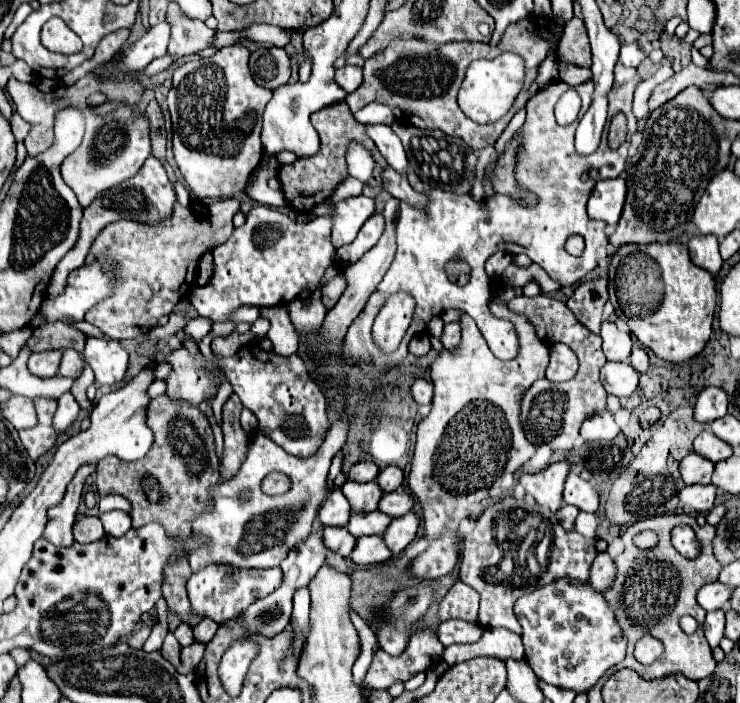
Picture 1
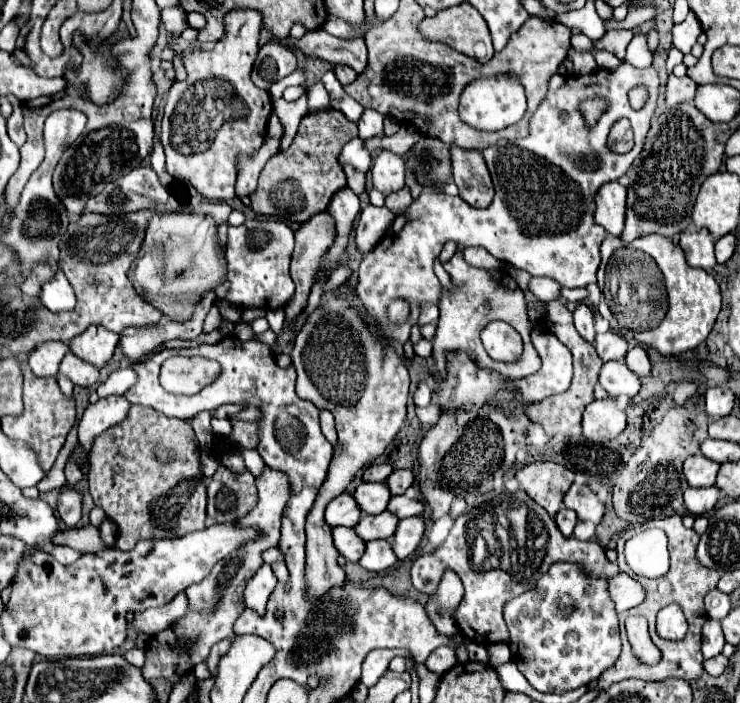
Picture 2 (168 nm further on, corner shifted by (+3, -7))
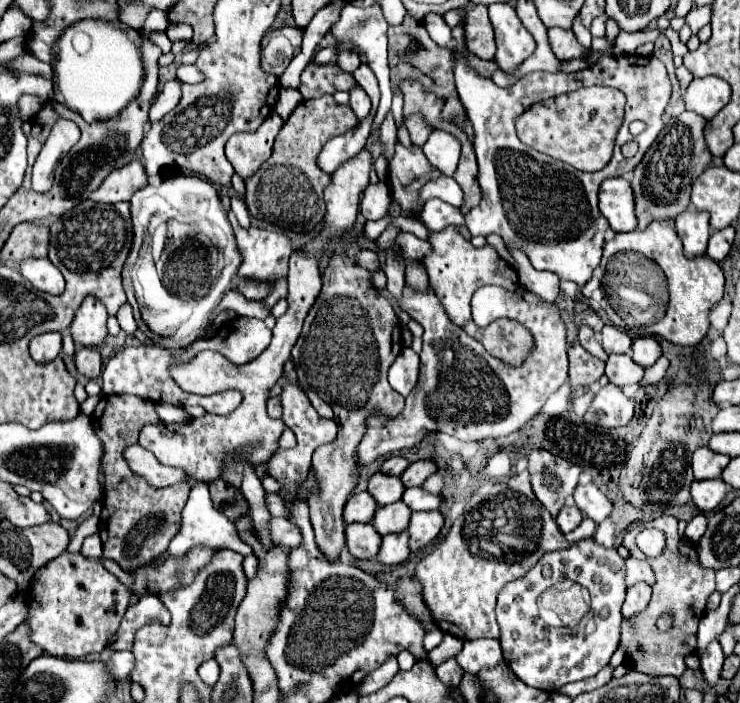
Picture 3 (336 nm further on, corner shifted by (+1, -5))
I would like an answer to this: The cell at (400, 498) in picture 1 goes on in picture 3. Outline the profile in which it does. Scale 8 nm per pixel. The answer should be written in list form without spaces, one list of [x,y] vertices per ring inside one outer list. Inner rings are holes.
[[[410,487],[404,491],[402,501],[412,509],[412,511],[432,511],[438,509],[442,503],[440,495],[428,493],[424,487]]]

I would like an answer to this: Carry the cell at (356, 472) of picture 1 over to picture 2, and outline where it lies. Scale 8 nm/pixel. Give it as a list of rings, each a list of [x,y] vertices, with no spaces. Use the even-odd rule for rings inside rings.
[[[388,463],[370,465],[370,467],[362,473],[362,481],[386,481],[390,473],[392,473],[392,467],[390,467]]]

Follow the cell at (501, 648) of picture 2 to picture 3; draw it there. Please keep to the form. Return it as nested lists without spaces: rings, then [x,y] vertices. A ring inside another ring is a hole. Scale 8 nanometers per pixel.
[[[496,639],[468,641],[456,655],[456,661],[466,673],[476,675],[480,669],[496,667],[502,661],[502,647]]]

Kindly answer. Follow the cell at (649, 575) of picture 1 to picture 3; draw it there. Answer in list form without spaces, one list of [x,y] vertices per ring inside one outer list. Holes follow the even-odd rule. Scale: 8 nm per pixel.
[[[658,517],[658,519],[650,521],[650,523],[640,523],[638,527],[630,529],[630,531],[624,535],[624,547],[628,547],[630,553],[632,553],[634,557],[638,557],[638,559],[644,559],[644,557],[646,557],[646,561],[652,565],[652,569],[654,569],[654,573],[656,573],[656,585],[652,587],[652,599],[650,599],[646,611],[640,613],[640,617],[636,615],[634,619],[622,623],[622,645],[628,649],[628,661],[630,661],[634,667],[642,669],[642,673],[648,673],[648,675],[674,675],[674,677],[680,677],[680,675],[684,673],[684,669],[686,669],[684,657],[696,651],[696,625],[700,623],[700,617],[704,615],[708,597],[714,593],[714,573],[716,573],[716,571],[714,571],[714,569],[704,569],[704,567],[698,565],[698,557],[696,557],[694,545],[692,545],[690,541],[686,541],[684,537],[678,535],[678,521],[676,521],[674,517]],[[644,527],[656,527],[656,529],[660,529],[660,531],[664,531],[664,535],[666,535],[666,547],[664,547],[662,555],[656,557],[656,559],[646,557],[646,555],[636,547],[636,541],[634,541],[634,539],[636,539],[636,535],[638,535]],[[664,613],[670,613],[670,615],[672,615],[672,627],[670,627],[668,631],[658,631],[656,621],[658,621],[658,617],[664,615]],[[632,651],[642,651],[642,661],[634,661],[634,659],[632,659]]]

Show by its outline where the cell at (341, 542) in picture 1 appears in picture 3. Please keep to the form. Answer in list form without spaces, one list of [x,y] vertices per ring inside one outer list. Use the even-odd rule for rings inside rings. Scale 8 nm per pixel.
[[[350,523],[346,525],[346,541],[356,559],[374,559],[380,551],[382,537],[372,523]]]

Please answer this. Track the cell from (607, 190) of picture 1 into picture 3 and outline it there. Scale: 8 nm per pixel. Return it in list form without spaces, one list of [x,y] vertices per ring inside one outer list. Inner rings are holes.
[[[614,177],[606,179],[600,185],[600,211],[608,219],[610,227],[620,231],[632,231],[636,227],[636,215],[634,215],[634,193],[626,179]]]

